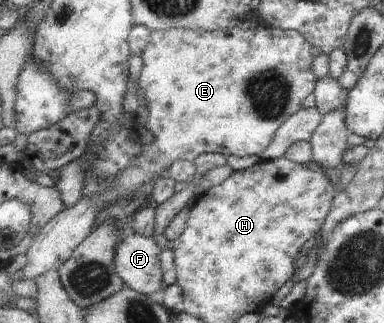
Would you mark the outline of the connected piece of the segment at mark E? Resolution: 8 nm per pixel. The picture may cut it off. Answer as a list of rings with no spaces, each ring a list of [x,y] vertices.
[[[261,25],[256,29],[247,29],[241,30],[239,26],[231,27],[225,29],[224,31],[205,31],[203,29],[197,30],[183,30],[183,29],[167,29],[165,31],[152,31],[149,44],[145,49],[145,52],[142,54],[143,66],[140,70],[140,75],[138,77],[139,86],[144,90],[144,94],[146,95],[146,102],[148,107],[148,117],[146,119],[146,126],[148,130],[155,136],[154,141],[149,145],[146,144],[145,148],[143,148],[143,152],[141,152],[141,156],[137,156],[137,160],[133,160],[133,164],[129,164],[127,166],[127,170],[123,170],[119,176],[117,176],[117,180],[115,182],[109,183],[109,186],[106,188],[107,192],[103,192],[103,194],[95,194],[93,198],[85,198],[83,197],[79,204],[75,204],[75,206],[71,206],[71,208],[66,208],[59,214],[59,216],[55,216],[39,234],[37,234],[37,238],[35,238],[35,242],[28,248],[26,252],[27,264],[22,268],[21,278],[20,280],[33,280],[35,278],[39,278],[39,276],[43,276],[45,272],[51,272],[51,270],[59,270],[71,256],[73,256],[73,251],[77,250],[77,247],[80,246],[81,243],[84,242],[85,239],[94,231],[95,222],[97,222],[97,212],[101,212],[101,210],[105,210],[107,206],[111,206],[111,204],[115,204],[115,202],[119,202],[121,198],[125,198],[125,196],[131,196],[131,194],[135,194],[135,192],[139,192],[141,190],[141,186],[147,186],[147,184],[151,184],[151,182],[155,183],[157,179],[163,176],[166,172],[165,170],[169,170],[173,163],[177,160],[191,160],[194,162],[196,158],[204,155],[205,153],[221,153],[225,156],[229,156],[229,154],[234,154],[235,156],[258,156],[260,157],[269,146],[271,146],[271,142],[273,142],[273,138],[275,138],[275,134],[277,131],[291,116],[293,116],[296,112],[299,112],[303,108],[303,100],[307,98],[307,96],[311,96],[316,91],[316,84],[318,81],[317,76],[313,72],[313,48],[311,48],[312,44],[309,44],[306,36],[303,36],[297,30],[283,30],[278,28],[269,27],[266,25]]]

